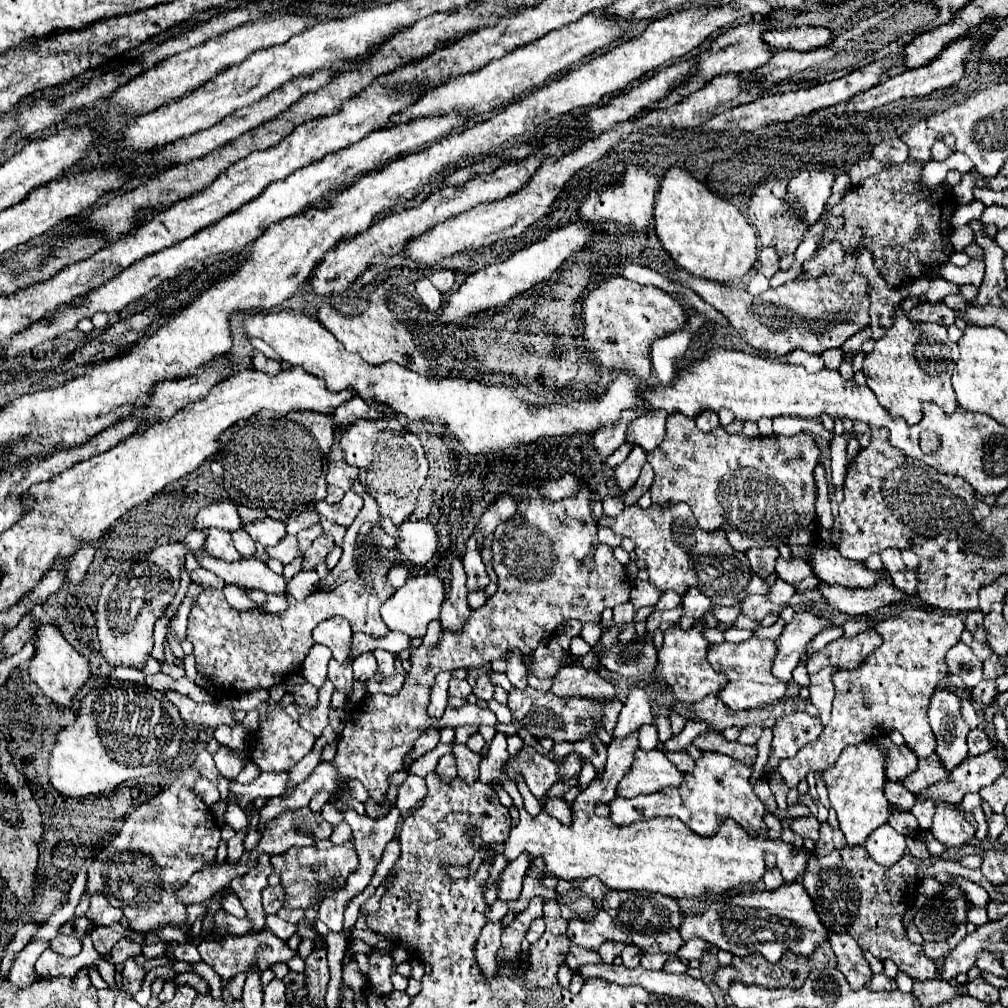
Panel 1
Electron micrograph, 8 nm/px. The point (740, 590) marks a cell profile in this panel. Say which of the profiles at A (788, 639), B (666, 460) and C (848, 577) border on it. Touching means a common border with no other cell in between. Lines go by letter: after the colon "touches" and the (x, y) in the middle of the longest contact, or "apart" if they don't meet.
A: apart
B: touches (702, 527)
C: apart

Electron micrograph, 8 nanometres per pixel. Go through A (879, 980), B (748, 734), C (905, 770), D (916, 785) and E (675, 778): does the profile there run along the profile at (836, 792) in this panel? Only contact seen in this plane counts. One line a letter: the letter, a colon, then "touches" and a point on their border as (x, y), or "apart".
A: apart
B: apart
C: touches (887, 757)
D: apart
E: apart

